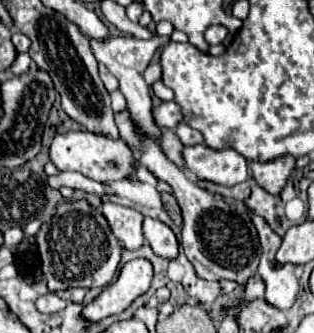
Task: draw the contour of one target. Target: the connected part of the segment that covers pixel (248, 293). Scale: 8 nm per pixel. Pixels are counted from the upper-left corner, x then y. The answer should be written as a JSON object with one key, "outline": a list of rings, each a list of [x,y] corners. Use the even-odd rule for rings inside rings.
{"outline":[[[261,280],[251,282],[251,284],[247,284],[247,286],[245,286],[243,294],[239,296],[239,304],[241,304],[241,300],[257,300],[257,298],[261,298],[261,296],[263,296],[263,292],[265,292],[265,284],[263,284]]]}

